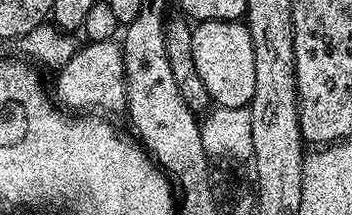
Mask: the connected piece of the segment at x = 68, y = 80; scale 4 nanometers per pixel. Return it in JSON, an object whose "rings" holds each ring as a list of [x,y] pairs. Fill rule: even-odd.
{"rings":[[[93,40],[84,43],[73,54],[68,64],[64,68],[58,69],[56,76],[59,77],[55,80],[53,96],[64,109],[78,110],[83,114],[111,114],[107,112],[122,113],[127,107],[127,79],[125,76],[125,66],[123,65],[123,49],[115,40],[106,40],[105,42]]]}

